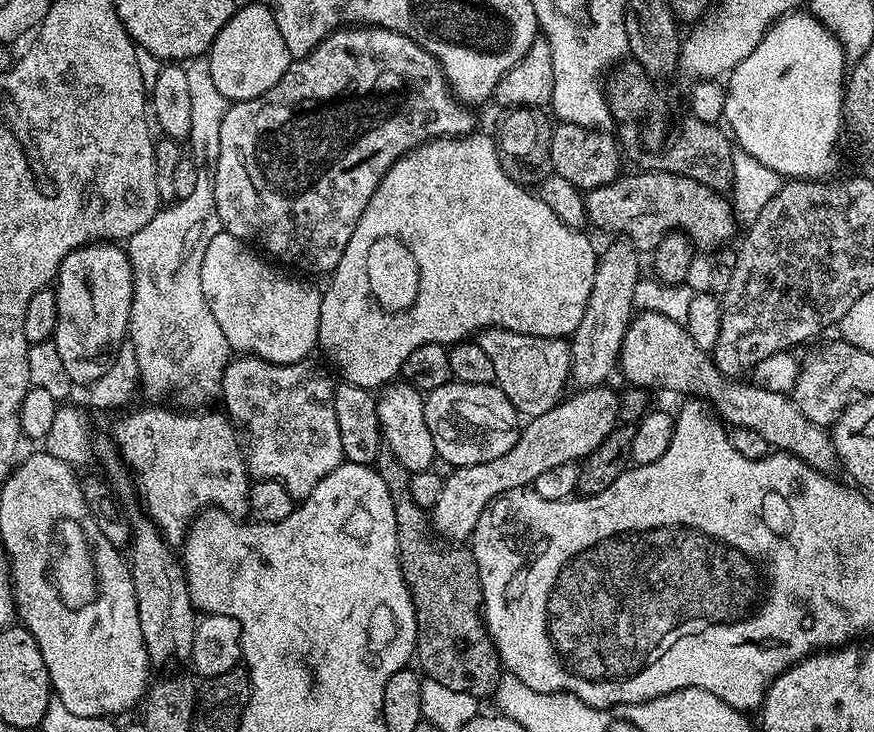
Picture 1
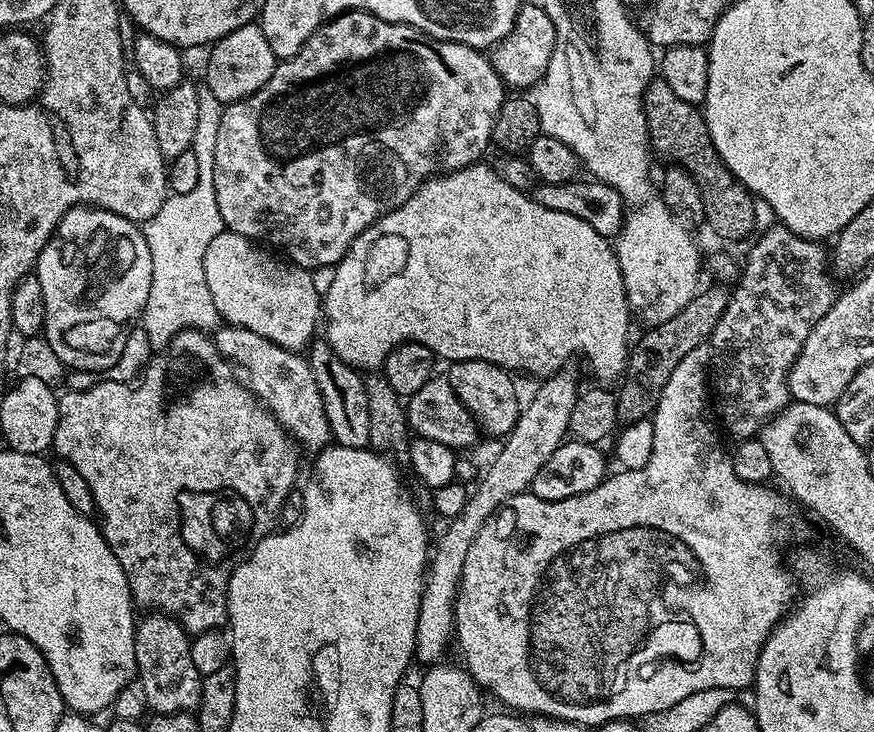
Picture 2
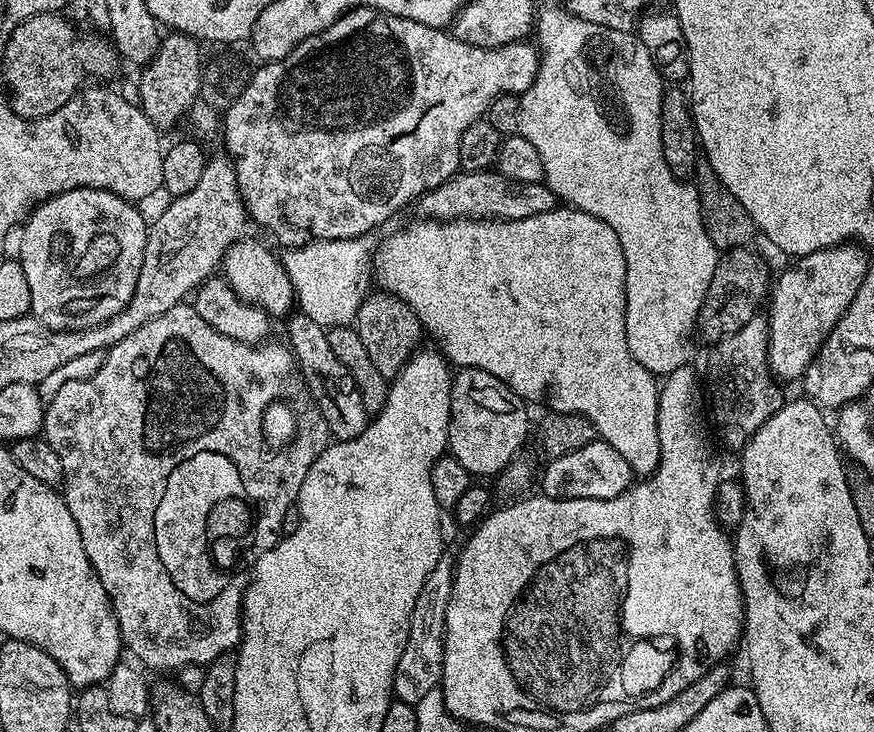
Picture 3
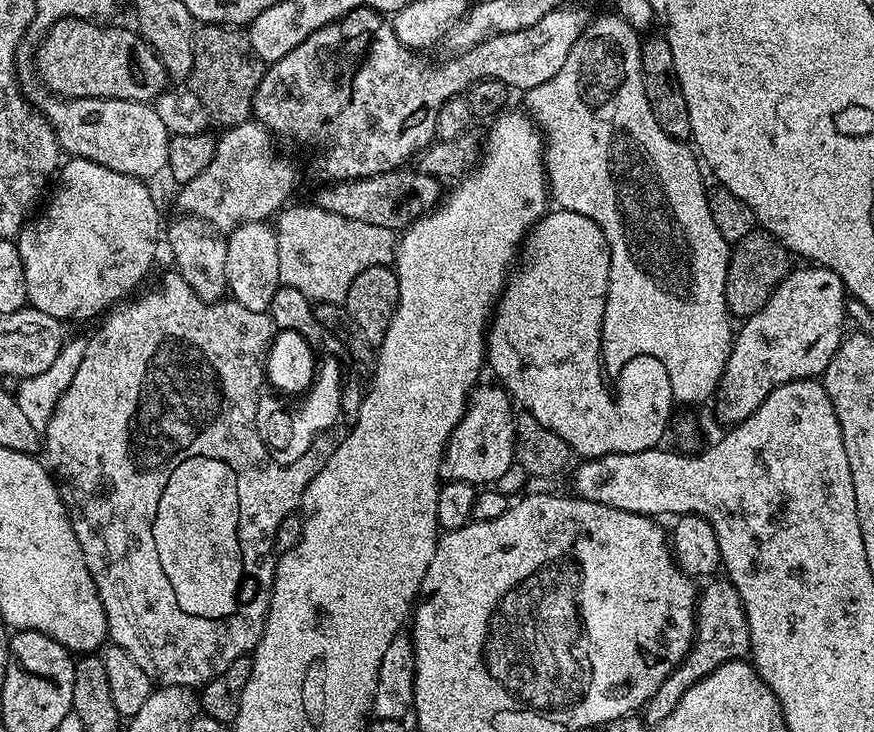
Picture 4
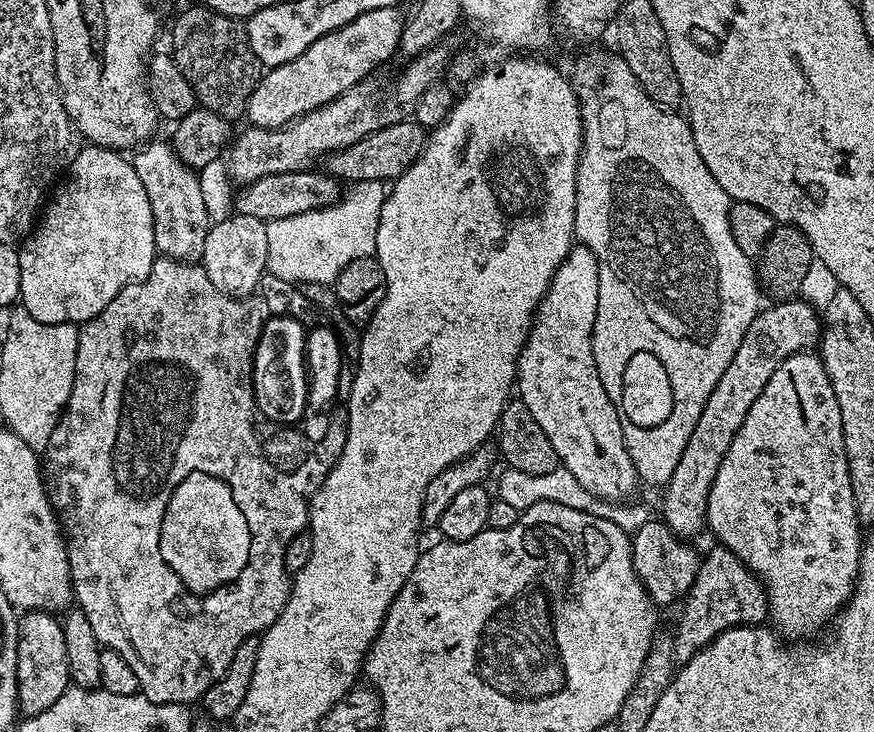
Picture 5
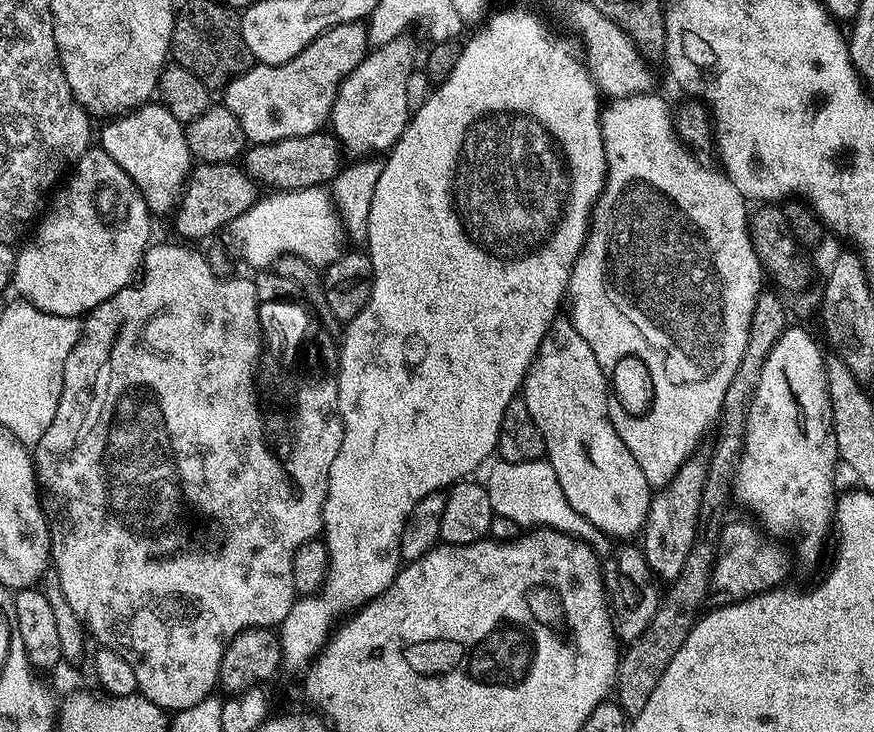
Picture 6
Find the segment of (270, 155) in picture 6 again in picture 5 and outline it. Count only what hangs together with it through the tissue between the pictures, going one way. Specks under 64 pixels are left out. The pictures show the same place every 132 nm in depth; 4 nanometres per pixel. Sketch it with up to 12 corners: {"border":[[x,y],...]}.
{"border":[[409,118],[333,152],[341,182],[395,182],[422,154]]}

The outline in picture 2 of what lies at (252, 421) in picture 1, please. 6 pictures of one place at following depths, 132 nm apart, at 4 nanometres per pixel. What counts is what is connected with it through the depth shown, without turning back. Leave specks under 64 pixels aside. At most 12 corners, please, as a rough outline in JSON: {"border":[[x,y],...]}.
{"border":[[233,324],[214,343],[303,451],[332,431],[303,355]]}

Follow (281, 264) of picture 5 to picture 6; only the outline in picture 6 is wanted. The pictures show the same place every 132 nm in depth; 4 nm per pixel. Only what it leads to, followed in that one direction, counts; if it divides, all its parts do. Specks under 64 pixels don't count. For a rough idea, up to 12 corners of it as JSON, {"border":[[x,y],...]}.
{"border":[[323,187],[273,191],[232,225],[252,270],[289,252],[315,266],[342,254]]}

